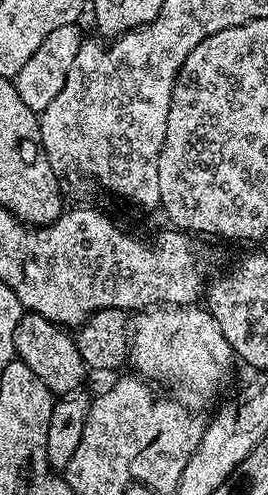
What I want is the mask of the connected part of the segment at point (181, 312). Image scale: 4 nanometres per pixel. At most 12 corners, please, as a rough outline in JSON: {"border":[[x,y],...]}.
{"border":[[202,305],[133,316],[128,359],[195,408],[236,367]]}

